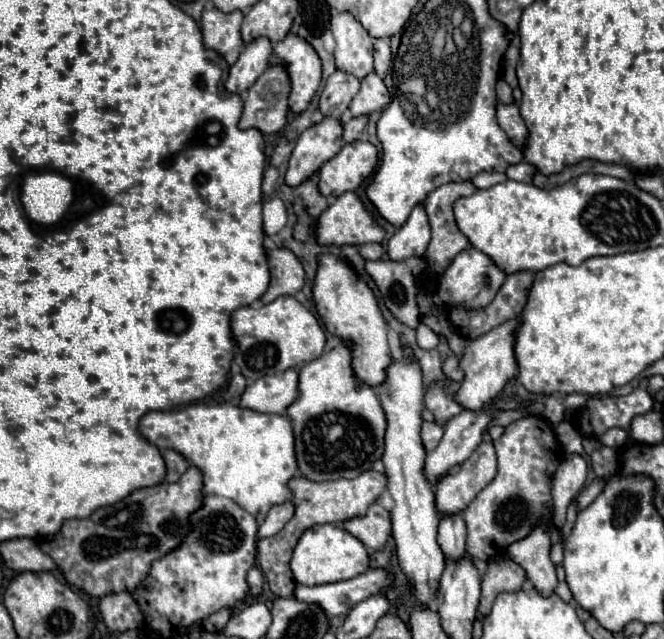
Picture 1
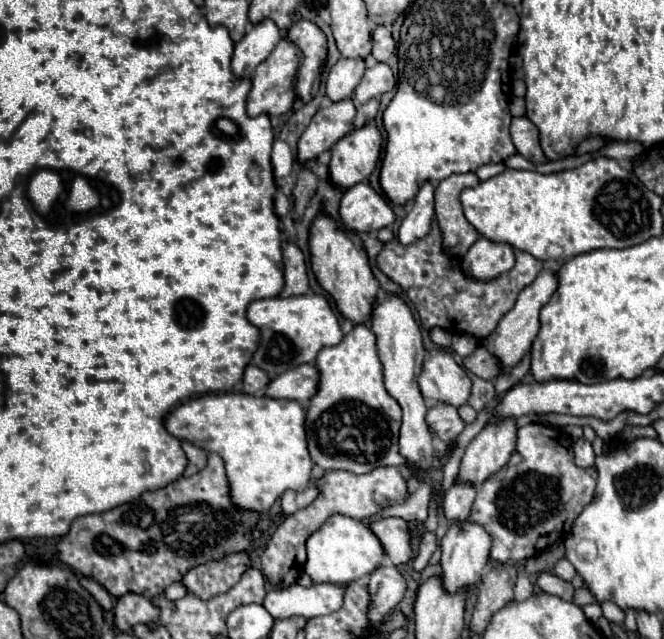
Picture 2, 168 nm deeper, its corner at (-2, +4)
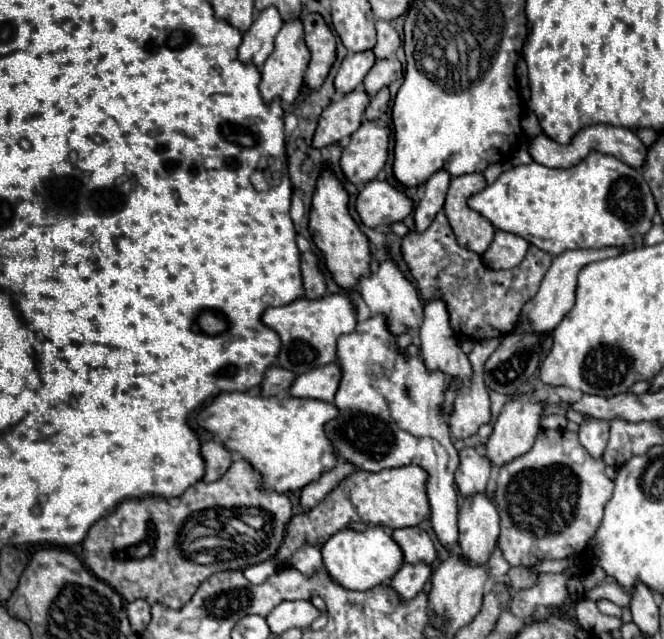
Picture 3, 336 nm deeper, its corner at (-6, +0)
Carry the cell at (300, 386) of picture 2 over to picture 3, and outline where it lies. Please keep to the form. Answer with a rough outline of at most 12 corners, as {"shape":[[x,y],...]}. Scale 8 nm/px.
{"shape":[[338,363],[298,375],[292,397],[332,403],[338,383]]}

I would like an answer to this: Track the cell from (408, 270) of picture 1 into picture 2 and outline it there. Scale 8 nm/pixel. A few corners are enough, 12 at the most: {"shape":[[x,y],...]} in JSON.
{"shape":[[440,227],[386,243],[378,267],[426,329],[486,339],[544,261],[488,281],[442,251]]}

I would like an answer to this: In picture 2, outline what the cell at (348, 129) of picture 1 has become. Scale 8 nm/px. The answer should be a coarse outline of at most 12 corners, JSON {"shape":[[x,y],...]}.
{"shape":[[378,99],[360,105],[354,127],[372,121],[380,107]]}

